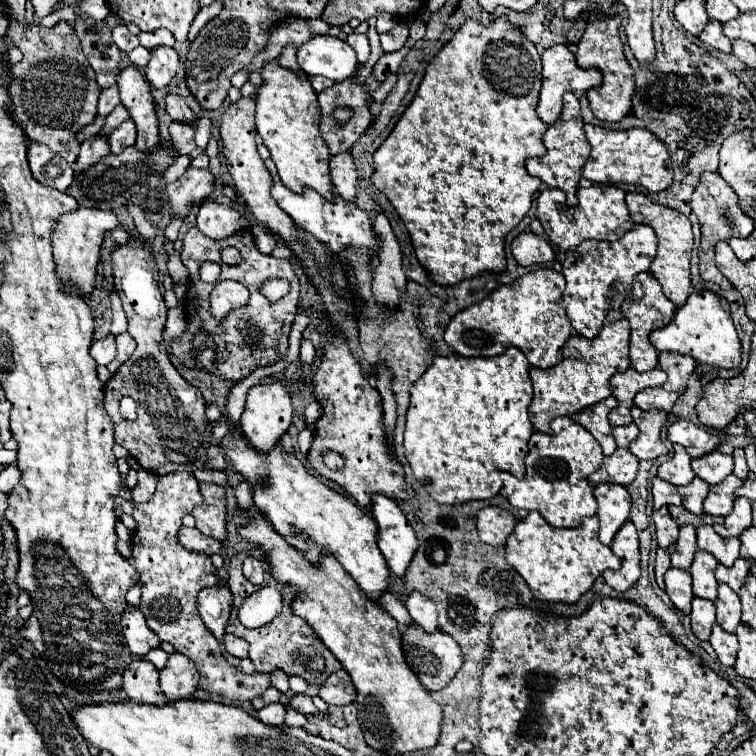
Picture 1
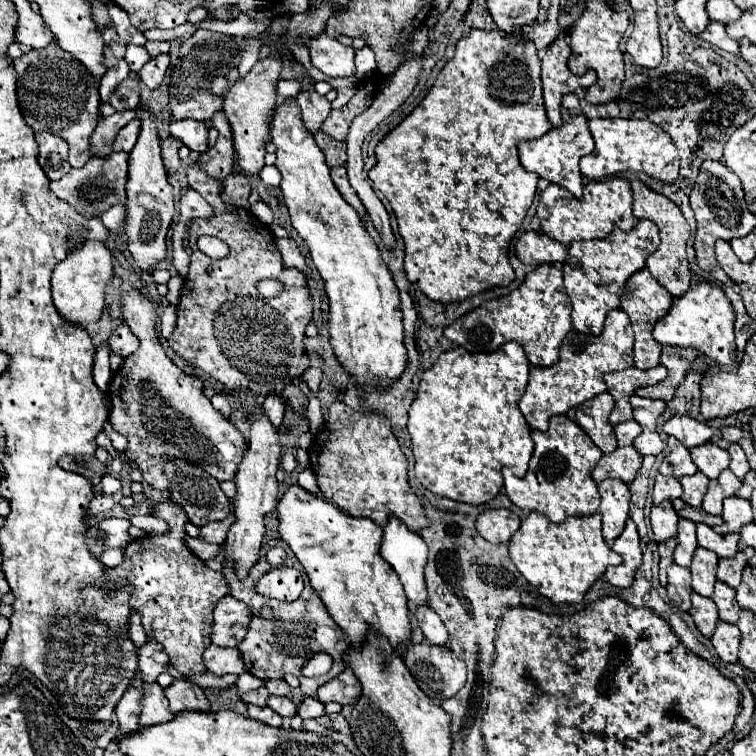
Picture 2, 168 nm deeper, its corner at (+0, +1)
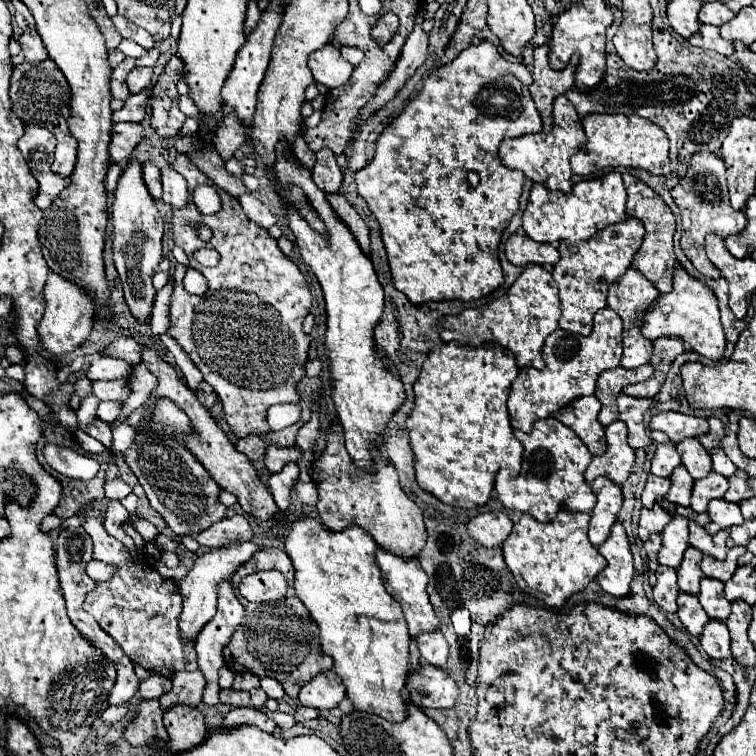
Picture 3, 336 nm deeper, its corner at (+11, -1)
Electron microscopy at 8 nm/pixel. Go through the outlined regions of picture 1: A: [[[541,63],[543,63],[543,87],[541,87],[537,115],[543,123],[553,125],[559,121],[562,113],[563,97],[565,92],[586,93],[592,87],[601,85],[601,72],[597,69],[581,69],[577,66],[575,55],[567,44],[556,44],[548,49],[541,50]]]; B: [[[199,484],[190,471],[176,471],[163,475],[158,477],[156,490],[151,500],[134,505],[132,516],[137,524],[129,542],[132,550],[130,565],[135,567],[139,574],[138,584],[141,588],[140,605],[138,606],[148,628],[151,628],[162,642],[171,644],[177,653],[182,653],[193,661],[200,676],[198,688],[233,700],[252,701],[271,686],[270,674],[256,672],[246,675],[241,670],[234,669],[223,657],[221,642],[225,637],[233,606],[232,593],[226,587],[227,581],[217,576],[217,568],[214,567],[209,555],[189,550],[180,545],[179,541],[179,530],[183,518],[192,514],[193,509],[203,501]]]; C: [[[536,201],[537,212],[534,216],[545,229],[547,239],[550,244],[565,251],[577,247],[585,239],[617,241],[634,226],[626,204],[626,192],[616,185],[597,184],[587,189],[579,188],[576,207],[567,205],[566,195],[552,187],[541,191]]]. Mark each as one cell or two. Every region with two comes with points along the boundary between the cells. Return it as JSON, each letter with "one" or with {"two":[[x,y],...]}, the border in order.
{"A":"one","B":{"two":[[225,587],[205,587],[196,598],[198,615],[206,628],[220,643]]},"C":"one"}

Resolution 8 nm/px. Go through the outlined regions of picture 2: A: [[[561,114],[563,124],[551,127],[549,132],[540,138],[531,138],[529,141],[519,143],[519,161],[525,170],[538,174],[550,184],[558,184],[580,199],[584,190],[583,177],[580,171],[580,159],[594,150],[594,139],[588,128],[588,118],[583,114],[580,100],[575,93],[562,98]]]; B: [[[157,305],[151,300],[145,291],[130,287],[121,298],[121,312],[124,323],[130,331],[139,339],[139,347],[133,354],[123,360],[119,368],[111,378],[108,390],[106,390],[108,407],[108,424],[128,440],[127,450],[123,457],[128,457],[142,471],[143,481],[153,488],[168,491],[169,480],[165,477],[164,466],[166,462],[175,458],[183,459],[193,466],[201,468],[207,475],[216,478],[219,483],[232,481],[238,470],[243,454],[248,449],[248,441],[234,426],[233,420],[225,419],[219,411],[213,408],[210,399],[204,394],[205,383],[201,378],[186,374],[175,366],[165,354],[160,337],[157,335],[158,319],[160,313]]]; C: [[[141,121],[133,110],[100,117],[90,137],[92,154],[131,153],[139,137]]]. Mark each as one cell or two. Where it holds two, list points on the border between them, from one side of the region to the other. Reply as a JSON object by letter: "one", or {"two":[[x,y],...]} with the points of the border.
{"A":"one","B":"one","C":{"two":[[136,117],[133,117],[116,134],[111,147],[114,151]]}}

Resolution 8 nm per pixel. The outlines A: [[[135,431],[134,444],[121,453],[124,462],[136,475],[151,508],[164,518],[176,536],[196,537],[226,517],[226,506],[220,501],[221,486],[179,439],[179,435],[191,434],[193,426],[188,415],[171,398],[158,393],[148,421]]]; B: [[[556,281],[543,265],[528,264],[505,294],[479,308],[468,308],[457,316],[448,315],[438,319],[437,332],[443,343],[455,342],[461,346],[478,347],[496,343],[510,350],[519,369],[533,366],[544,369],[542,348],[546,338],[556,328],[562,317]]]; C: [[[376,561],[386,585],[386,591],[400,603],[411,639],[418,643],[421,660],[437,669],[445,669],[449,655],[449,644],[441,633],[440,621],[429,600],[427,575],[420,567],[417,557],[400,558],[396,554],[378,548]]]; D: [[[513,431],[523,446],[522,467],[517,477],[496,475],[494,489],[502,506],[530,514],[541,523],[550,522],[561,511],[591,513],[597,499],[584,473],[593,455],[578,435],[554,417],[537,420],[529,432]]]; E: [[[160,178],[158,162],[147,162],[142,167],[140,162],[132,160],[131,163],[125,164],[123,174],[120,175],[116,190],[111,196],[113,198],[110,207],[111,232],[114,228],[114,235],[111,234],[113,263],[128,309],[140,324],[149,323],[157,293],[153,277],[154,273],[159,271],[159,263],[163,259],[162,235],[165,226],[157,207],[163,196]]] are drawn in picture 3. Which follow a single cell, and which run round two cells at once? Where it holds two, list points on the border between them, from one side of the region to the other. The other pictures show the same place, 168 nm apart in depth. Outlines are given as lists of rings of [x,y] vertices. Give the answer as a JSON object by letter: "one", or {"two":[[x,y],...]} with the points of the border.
{"A":"one","B":"one","C":{"two":[[440,631],[423,631],[416,640]]},"D":"one","E":{"two":[[143,167],[141,169],[141,179],[147,192],[156,203]]}}

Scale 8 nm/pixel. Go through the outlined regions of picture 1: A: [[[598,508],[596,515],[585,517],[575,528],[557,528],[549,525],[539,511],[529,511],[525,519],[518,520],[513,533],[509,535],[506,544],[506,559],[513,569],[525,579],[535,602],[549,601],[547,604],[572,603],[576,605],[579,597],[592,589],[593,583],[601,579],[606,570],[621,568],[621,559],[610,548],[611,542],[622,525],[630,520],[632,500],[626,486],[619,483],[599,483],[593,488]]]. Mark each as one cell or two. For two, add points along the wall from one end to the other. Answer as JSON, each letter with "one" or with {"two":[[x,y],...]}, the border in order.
{"A":{"two":[[596,515],[599,521],[597,536],[604,544],[609,546]]}}

